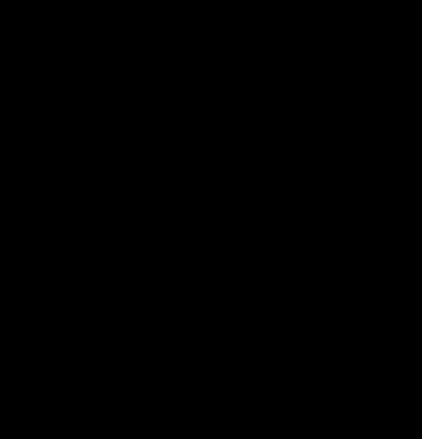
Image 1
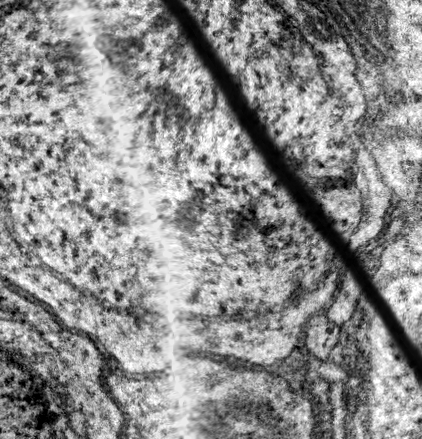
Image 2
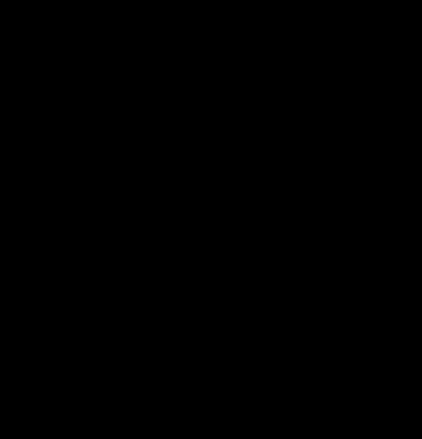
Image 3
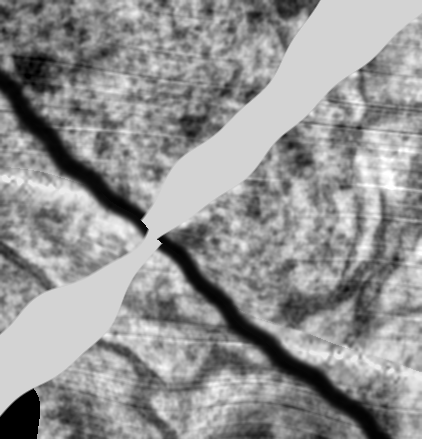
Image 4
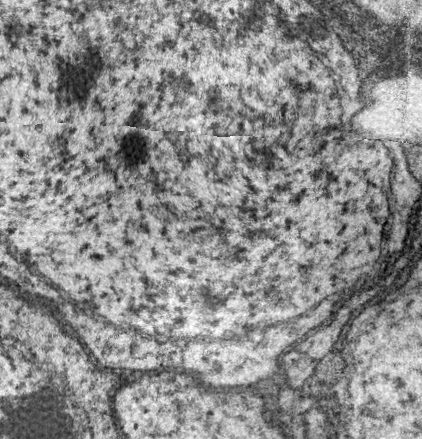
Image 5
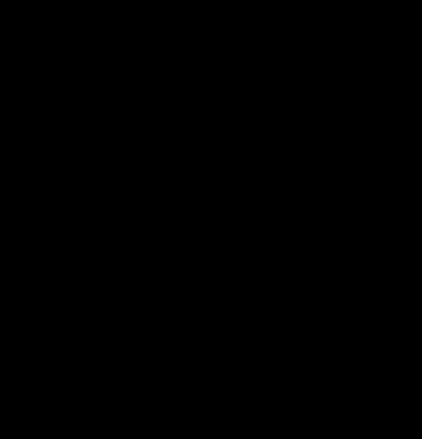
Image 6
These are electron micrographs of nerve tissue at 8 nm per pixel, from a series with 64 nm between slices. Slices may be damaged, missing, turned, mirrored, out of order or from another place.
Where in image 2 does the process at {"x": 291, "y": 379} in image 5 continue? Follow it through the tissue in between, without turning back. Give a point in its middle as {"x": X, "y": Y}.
{"x": 322, "y": 340}

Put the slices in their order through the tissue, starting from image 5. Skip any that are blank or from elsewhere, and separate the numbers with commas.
5, 2, 4

